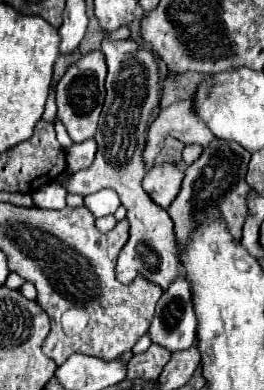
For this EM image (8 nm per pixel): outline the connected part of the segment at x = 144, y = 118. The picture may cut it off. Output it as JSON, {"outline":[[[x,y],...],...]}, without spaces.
{"outline":[[[105,38],[101,50],[107,58],[107,98],[95,132],[99,144],[93,164],[79,172],[63,172],[57,182],[73,194],[93,194],[99,188],[111,188],[119,194],[121,204],[127,208],[127,220],[131,224],[129,240],[123,246],[117,262],[117,280],[121,284],[131,284],[137,274],[143,274],[151,282],[157,282],[165,288],[179,274],[179,256],[177,240],[173,232],[173,222],[169,212],[155,204],[151,196],[143,190],[141,182],[147,172],[143,162],[143,150],[147,144],[147,126],[151,112],[159,106],[161,100],[161,68],[155,60],[155,54],[133,42],[133,40],[109,40]]]}

